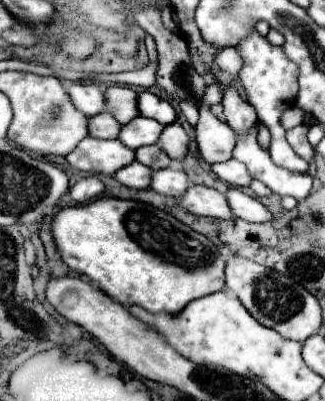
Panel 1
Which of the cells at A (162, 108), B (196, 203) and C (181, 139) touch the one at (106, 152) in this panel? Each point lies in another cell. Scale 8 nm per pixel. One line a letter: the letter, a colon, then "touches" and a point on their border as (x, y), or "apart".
A: apart
B: apart
C: apart

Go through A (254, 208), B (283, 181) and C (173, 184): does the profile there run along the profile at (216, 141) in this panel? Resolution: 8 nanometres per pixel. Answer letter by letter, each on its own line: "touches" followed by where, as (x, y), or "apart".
A: apart
B: touches (233, 148)
C: apart

